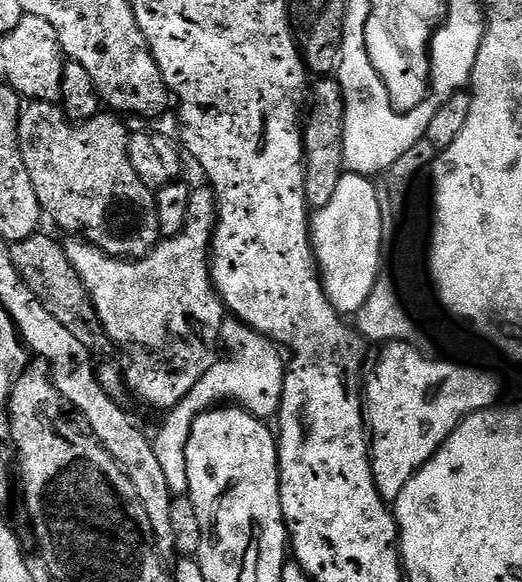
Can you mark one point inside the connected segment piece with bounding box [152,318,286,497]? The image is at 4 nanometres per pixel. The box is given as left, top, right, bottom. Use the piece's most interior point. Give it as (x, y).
(252, 376)

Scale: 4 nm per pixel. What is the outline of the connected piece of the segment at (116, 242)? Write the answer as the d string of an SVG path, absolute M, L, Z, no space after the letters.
M32 102L23 109L20 115L20 149L22 150L22 158L26 162L26 170L30 170L30 182L34 182L34 194L38 194L40 211L47 219L49 216L62 231L69 232L69 237L87 241L92 245L93 249L103 252L109 258L141 260L144 256L149 256L162 239L160 235L158 206L156 205L156 192L148 188L146 182L142 182L142 178L138 178L138 170L134 170L130 154L128 153L130 128L127 128L119 119L123 120L115 111L101 110L94 118L73 123L73 121L69 120L68 115L64 113L64 109L59 103Z

